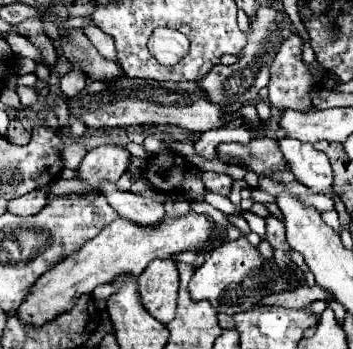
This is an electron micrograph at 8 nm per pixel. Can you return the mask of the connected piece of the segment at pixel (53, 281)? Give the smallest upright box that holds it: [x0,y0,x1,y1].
[18,212,214,324]

